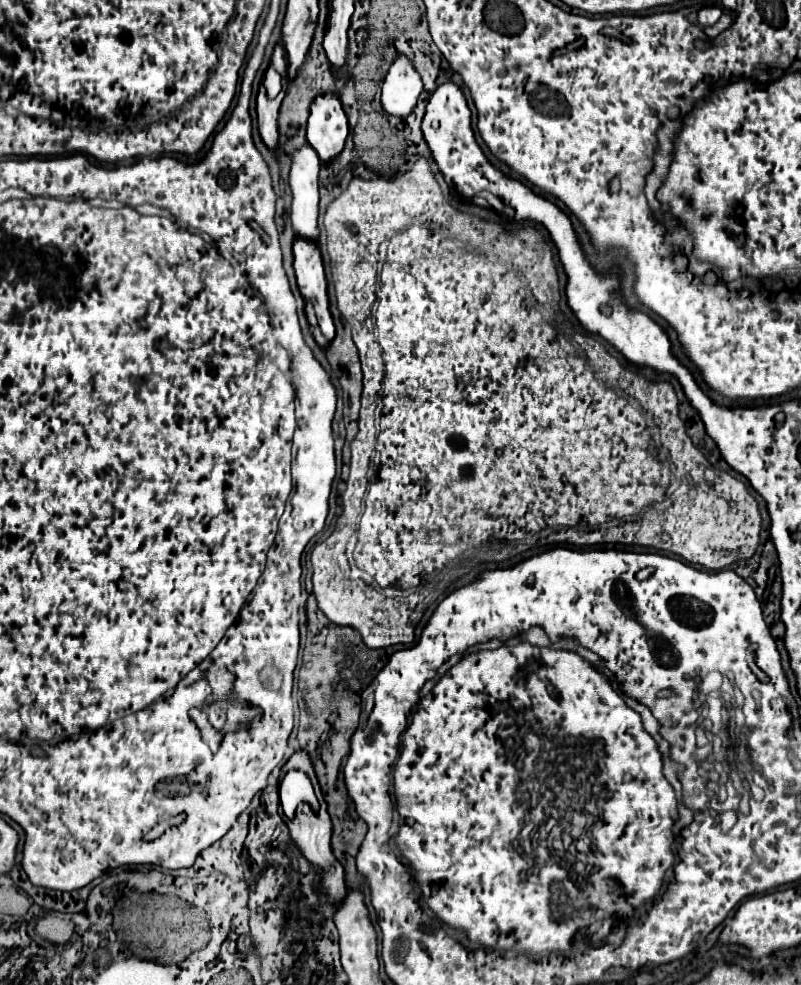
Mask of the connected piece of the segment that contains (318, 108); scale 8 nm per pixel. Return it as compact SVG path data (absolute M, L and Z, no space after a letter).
M319 96L311 106L307 122L307 142L315 148L323 164L333 162L345 146L349 134L347 116L335 96Z

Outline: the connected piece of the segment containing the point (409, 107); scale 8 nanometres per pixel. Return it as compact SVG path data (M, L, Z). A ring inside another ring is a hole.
M399 56L383 80L381 106L391 118L407 118L417 106L423 84L405 56Z

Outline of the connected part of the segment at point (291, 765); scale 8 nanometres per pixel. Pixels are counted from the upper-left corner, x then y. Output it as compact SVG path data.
M295 752L291 758L289 758L289 762L285 764L285 774L287 772L291 772L291 770L301 770L301 772L305 772L307 776L309 776L309 780L311 782L317 782L317 778L315 778L315 772L313 772L313 766L311 766L311 760L309 760L309 756L307 756L307 752Z

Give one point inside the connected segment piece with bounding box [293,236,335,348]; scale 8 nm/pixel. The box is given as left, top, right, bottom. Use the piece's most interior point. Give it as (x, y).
(308, 266)

